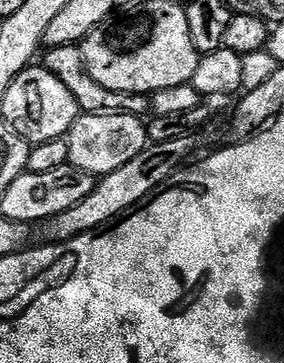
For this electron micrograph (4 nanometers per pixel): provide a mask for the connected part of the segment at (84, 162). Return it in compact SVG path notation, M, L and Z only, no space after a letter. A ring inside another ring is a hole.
M126 113L110 114L109 116L77 116L72 129L66 137L68 141L68 164L71 167L89 172L94 178L99 178L126 166L130 158L138 158L142 150L147 148L148 124L139 116L128 116Z

